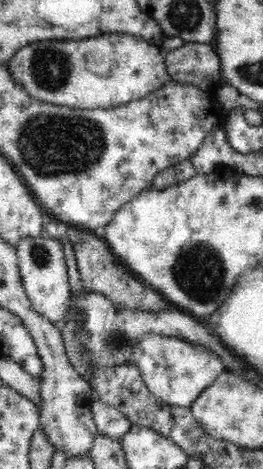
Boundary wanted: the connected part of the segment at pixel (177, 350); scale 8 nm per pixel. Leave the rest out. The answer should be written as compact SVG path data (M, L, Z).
M146 334L144 338L138 340L134 346L133 365L138 367L144 383L150 392L157 398L174 405L175 407L190 407L198 398L198 395L225 370L223 361L212 351L202 347L202 345L192 344L184 339L172 336L162 336L161 334Z

